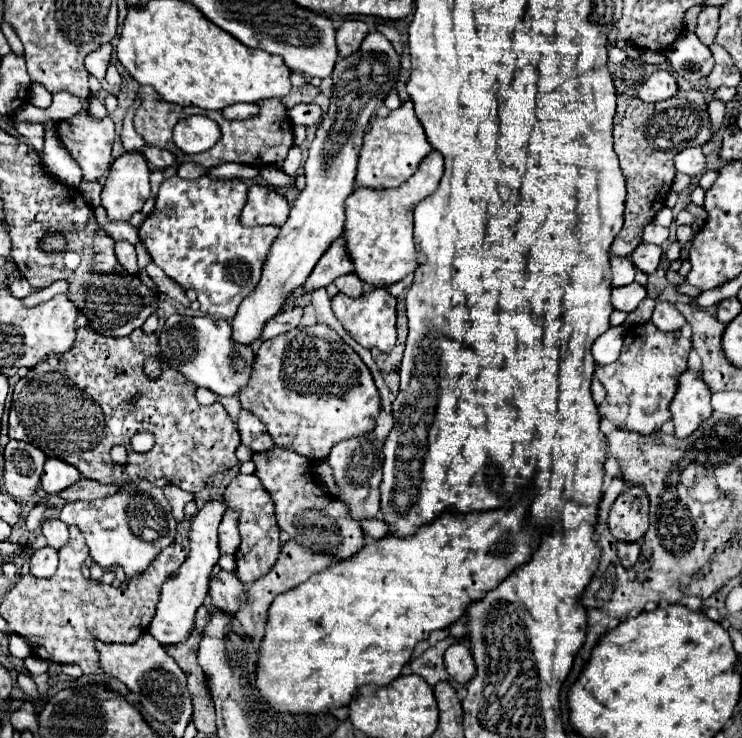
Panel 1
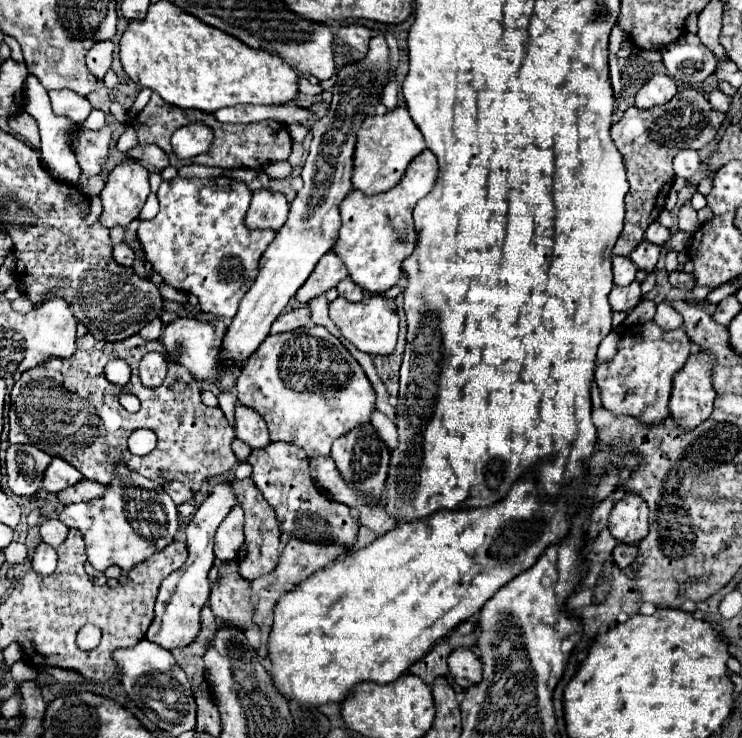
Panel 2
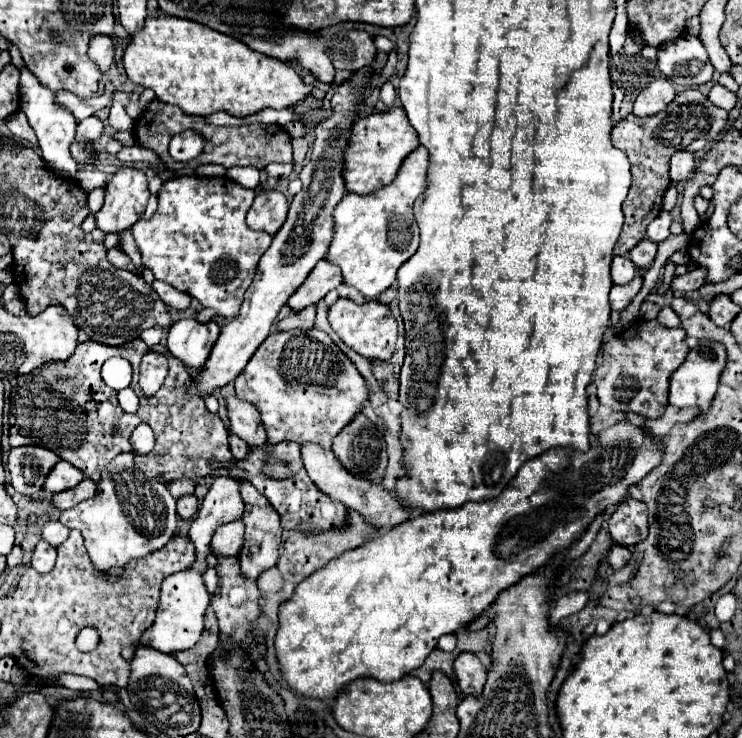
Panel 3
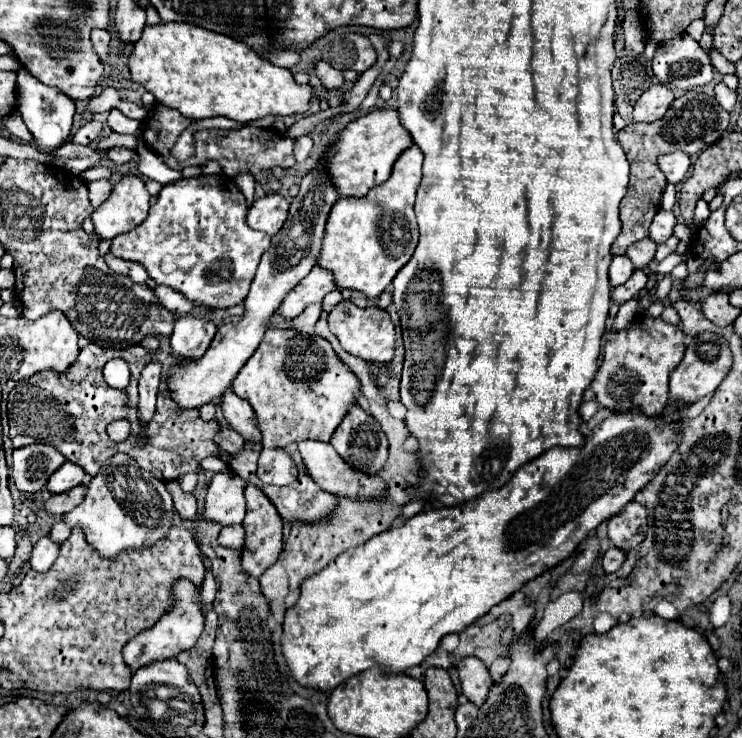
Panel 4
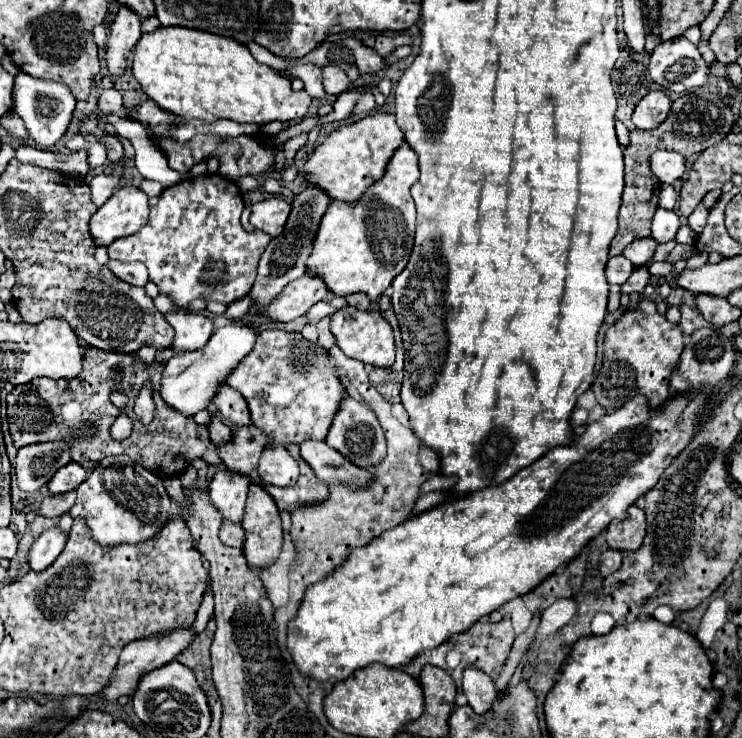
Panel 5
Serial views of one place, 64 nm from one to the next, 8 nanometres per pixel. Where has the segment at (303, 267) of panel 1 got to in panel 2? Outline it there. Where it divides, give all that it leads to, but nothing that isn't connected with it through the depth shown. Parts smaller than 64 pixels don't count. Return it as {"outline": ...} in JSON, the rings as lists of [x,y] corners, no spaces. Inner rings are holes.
{"outline":[[[382,34],[370,40],[368,56],[356,64],[344,66],[338,72],[338,82],[332,88],[332,102],[330,112],[322,120],[312,124],[312,144],[304,168],[300,172],[304,180],[304,188],[296,194],[294,202],[290,204],[290,214],[286,224],[276,232],[274,242],[266,248],[260,260],[260,270],[244,294],[238,314],[230,322],[222,348],[220,348],[220,362],[222,364],[242,364],[248,356],[264,342],[270,334],[272,322],[280,316],[288,300],[296,294],[296,290],[306,282],[312,274],[316,262],[332,248],[340,230],[340,214],[338,206],[344,196],[352,190],[352,158],[356,146],[356,132],[364,118],[370,114],[372,106],[378,102],[382,88],[388,82],[390,62],[388,62],[388,46]]]}

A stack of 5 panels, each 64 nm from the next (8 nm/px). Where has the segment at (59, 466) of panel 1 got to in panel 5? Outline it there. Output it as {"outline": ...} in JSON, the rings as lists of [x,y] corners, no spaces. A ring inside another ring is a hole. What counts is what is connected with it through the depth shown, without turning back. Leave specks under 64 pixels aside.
{"outline":[[[70,462],[68,466],[60,468],[52,480],[48,482],[48,490],[50,494],[64,494],[64,492],[70,492],[70,490],[76,490],[84,480],[86,480],[88,472],[76,464],[76,462]]]}

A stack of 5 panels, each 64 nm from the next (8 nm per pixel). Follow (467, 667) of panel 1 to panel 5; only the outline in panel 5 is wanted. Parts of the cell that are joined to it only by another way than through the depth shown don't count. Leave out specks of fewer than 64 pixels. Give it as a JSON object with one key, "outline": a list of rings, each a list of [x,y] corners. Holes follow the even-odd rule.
{"outline":[[[476,668],[464,670],[464,696],[468,698],[468,704],[476,714],[486,714],[492,710],[494,700],[498,698],[498,692],[494,688],[494,682],[490,676],[484,676],[484,672],[476,672]]]}

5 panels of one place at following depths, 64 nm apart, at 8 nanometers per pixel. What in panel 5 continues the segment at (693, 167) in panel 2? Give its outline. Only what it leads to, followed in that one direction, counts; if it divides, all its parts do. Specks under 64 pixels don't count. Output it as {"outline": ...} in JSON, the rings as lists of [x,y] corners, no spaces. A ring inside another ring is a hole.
{"outline":[[[658,150],[650,156],[650,170],[662,184],[674,184],[686,170],[684,156],[668,150]]]}

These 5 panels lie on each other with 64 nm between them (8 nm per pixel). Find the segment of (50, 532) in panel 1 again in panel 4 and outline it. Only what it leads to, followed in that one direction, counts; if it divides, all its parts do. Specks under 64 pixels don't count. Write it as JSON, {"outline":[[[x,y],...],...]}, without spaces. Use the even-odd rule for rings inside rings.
{"outline":[[[58,520],[58,522],[54,524],[54,528],[50,530],[50,536],[62,544],[62,542],[70,536],[70,526],[68,526],[64,520]]]}

